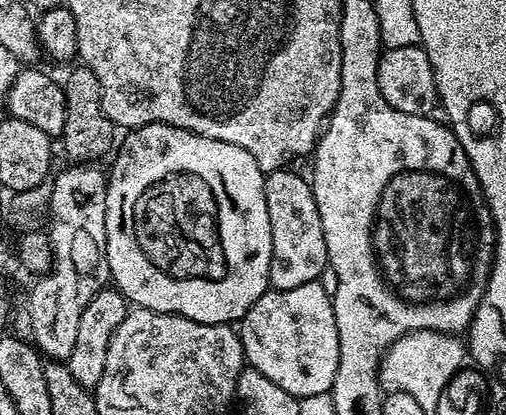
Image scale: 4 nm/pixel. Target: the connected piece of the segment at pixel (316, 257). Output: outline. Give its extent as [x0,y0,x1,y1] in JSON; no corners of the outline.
[264,168,328,290]

